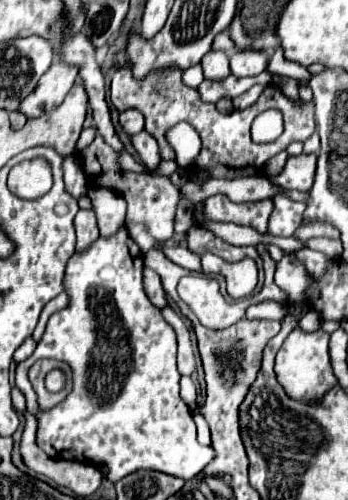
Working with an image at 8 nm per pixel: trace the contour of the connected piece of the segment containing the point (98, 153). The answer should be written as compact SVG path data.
M99 133L95 137L95 141L91 143L91 147L87 147L85 153L75 153L75 157L79 159L83 171L87 173L89 179L91 179L91 169L97 169L97 175L93 177L95 185L113 189L113 191L121 193L125 197L125 201L129 201L129 233L143 253L149 251L151 247L155 247L157 243L167 241L173 235L173 223L175 223L173 217L175 217L177 201L179 201L179 187L173 185L173 181L169 181L169 177L139 175L139 173L123 171L117 163L115 151L103 141L103 137Z

